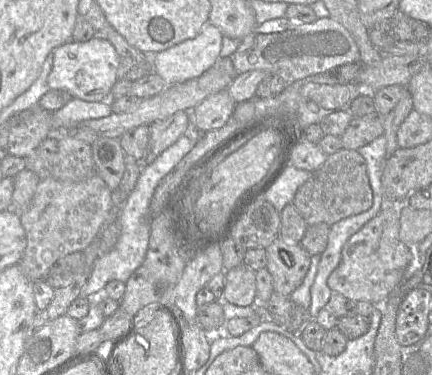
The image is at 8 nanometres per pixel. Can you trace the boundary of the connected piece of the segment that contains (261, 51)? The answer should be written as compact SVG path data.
M281 17L256 25L250 34L240 40L237 49L229 57L237 74L263 70L277 74L289 84L346 63L360 62L360 50L350 32L332 18L296 23Z

